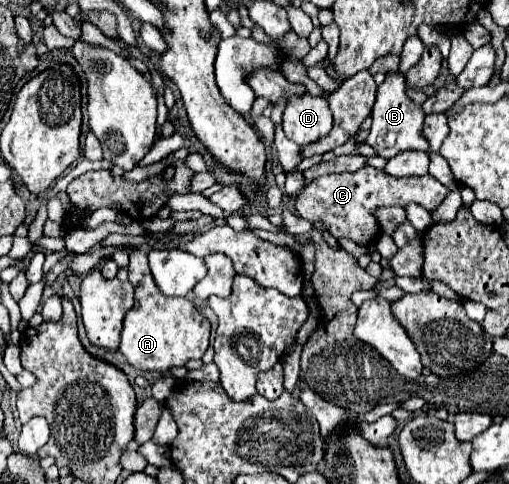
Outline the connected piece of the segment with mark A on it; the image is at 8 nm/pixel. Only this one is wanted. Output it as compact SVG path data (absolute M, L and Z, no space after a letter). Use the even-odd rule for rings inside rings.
M133 250L127 266L129 282L135 284L135 306L127 312L121 332L121 354L139 370L165 374L171 366L183 366L191 358L201 358L209 346L209 320L193 306L189 298L169 298L157 290L149 274L147 254Z

